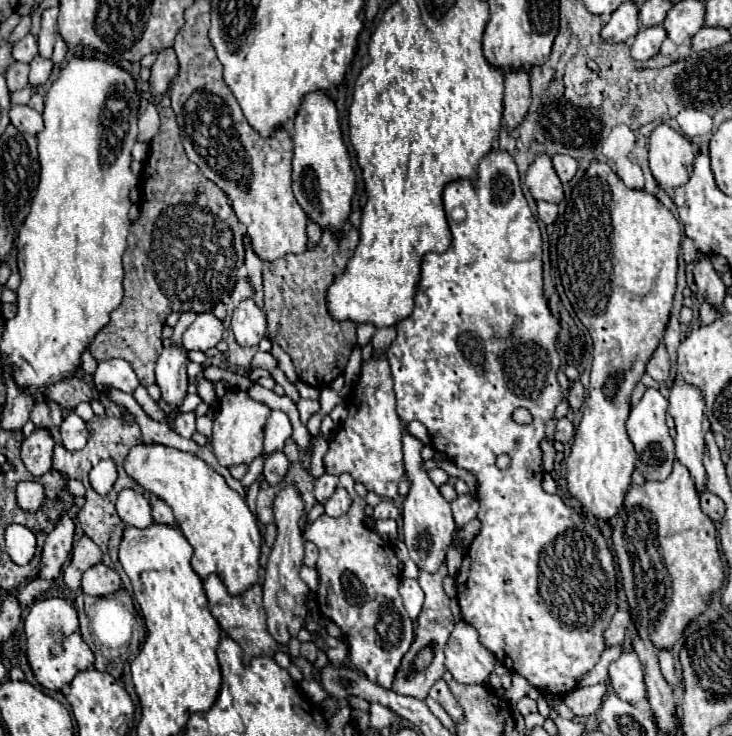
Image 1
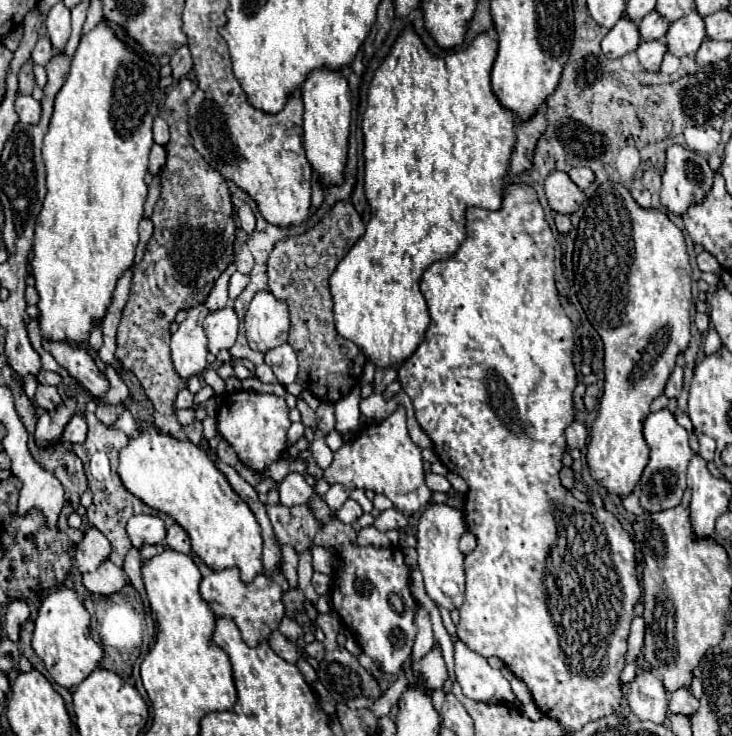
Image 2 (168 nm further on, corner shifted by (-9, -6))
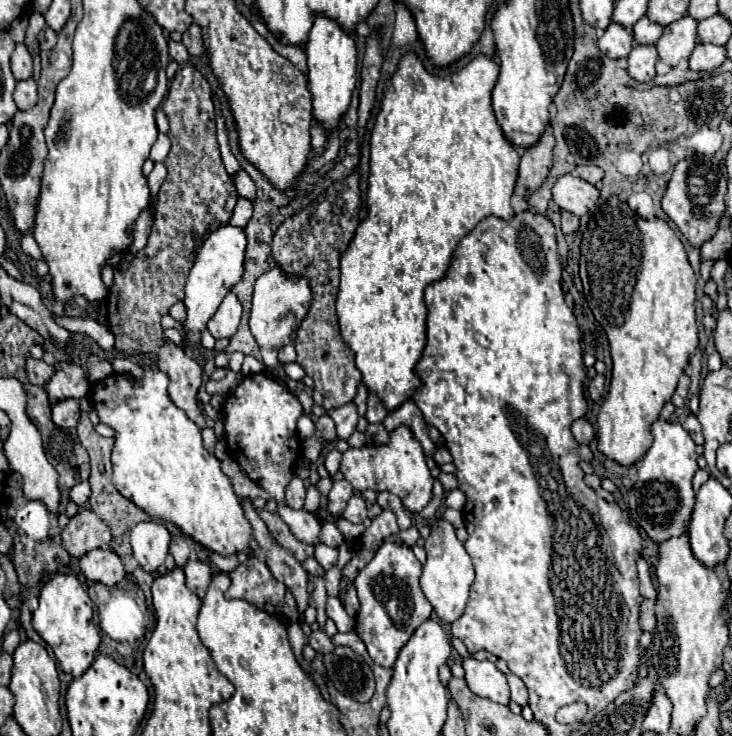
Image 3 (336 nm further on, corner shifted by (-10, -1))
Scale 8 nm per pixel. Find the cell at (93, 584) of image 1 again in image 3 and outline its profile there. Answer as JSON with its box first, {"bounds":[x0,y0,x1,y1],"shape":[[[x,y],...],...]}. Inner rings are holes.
{"bounds":[80,548,126,586],"shape":[[[98,548],[80,558],[80,570],[90,582],[100,582],[106,586],[118,584],[126,572],[120,558],[110,552],[110,548]]]}

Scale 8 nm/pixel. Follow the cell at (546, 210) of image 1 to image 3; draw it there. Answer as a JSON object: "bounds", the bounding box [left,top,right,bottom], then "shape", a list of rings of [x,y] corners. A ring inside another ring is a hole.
{"bounds":[562,212,578,234],"shape":[[[562,212],[562,232],[570,234],[578,230],[578,216],[570,214],[570,212]]]}

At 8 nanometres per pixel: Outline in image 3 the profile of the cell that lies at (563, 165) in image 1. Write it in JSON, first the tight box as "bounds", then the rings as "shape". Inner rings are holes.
{"bounds":[574,164,604,184],"shape":[[[594,164],[580,166],[580,168],[576,168],[576,170],[574,170],[574,174],[576,174],[578,178],[582,178],[582,180],[590,182],[590,184],[600,182],[600,180],[602,180],[602,176],[604,176],[604,172],[602,172],[598,166],[594,166]]]}

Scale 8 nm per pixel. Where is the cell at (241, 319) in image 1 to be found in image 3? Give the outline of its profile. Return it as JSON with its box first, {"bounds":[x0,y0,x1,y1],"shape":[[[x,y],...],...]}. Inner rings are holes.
{"bounds":[250,268,312,368],"shape":[[[272,268],[264,276],[260,276],[254,284],[254,300],[252,300],[252,312],[250,312],[250,330],[252,336],[256,338],[260,352],[262,352],[262,362],[268,368],[276,368],[278,360],[276,354],[284,344],[290,344],[296,336],[296,328],[306,316],[308,304],[310,304],[312,292],[310,284],[306,278],[288,278],[280,268]]]}

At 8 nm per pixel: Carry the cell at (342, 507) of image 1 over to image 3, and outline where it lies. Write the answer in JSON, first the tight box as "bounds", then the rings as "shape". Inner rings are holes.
{"bounds":[342,494,368,524],"shape":[[[354,494],[348,502],[348,506],[344,508],[342,516],[348,520],[348,522],[354,522],[354,524],[360,524],[362,520],[366,520],[368,516],[368,510],[366,510],[366,502],[360,494]]]}

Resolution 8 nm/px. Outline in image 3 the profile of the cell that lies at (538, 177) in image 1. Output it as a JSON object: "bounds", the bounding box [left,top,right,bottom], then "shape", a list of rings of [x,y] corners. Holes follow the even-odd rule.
{"bounds":[552,174,598,216],"shape":[[[564,174],[556,180],[552,188],[552,198],[560,206],[560,210],[582,216],[596,206],[598,190],[574,174]]]}

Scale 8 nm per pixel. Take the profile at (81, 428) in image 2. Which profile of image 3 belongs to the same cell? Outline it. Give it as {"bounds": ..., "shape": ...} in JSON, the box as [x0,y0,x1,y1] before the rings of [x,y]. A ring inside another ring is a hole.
{"bounds":[52,400,80,428],"shape":[[[64,400],[52,406],[52,420],[60,428],[76,428],[80,420],[78,400]]]}

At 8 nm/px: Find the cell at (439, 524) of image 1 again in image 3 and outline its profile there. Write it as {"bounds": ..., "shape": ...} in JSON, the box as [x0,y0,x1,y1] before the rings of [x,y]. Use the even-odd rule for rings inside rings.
{"bounds":[420,516,474,624],"shape":[[[436,516],[434,520],[430,520],[430,536],[426,538],[424,550],[426,550],[428,560],[422,568],[420,586],[422,586],[428,602],[434,606],[434,612],[440,616],[440,620],[450,624],[456,618],[460,618],[460,614],[464,612],[464,606],[468,602],[468,590],[474,582],[472,560],[466,554],[462,542],[456,538],[456,528],[442,516]]]}

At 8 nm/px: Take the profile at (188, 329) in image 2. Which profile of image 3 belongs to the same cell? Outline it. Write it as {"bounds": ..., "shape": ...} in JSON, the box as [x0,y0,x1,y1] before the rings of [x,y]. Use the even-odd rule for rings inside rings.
{"bounds":[164,224,246,348],"shape":[[[230,224],[220,226],[214,230],[206,242],[200,246],[196,254],[196,262],[188,274],[186,282],[186,320],[182,322],[182,330],[168,328],[164,334],[180,348],[198,348],[202,342],[202,330],[206,328],[212,314],[218,310],[224,296],[232,290],[236,282],[240,282],[244,274],[244,248],[246,248],[246,234],[242,228],[234,228]]]}

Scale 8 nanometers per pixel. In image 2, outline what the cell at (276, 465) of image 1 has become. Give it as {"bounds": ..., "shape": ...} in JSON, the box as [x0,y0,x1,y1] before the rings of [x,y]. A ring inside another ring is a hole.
{"bounds":[279,473,313,507],"shape":[[[289,473],[285,481],[279,483],[279,495],[281,495],[281,503],[287,507],[305,505],[313,497],[313,487],[307,485],[303,475]]]}

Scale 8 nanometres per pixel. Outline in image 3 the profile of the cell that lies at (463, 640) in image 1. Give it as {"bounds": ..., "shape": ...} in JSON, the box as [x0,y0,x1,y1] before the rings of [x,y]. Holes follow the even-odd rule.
{"bounds":[462,656,510,704],"shape":[[[474,656],[462,658],[462,666],[466,672],[466,684],[476,692],[476,696],[484,696],[498,704],[510,702],[510,690],[506,684],[506,676],[496,668],[496,664],[484,660],[476,660]]]}

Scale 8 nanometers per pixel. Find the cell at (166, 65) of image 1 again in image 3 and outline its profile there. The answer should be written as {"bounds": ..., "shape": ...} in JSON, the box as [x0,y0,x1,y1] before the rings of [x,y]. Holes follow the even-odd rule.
{"bounds":[182,24,204,56],"shape":[[[192,24],[184,34],[182,34],[182,44],[188,48],[190,56],[200,56],[204,52],[204,46],[202,46],[202,34],[200,34],[200,28],[196,24]]]}

